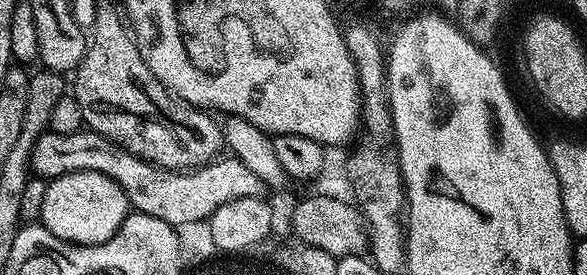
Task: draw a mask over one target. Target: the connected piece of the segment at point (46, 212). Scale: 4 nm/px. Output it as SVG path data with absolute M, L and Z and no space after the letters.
M87 170L53 178L48 182L39 221L63 242L74 242L78 246L98 246L120 231L129 213L128 198L122 188L106 175L96 170Z

